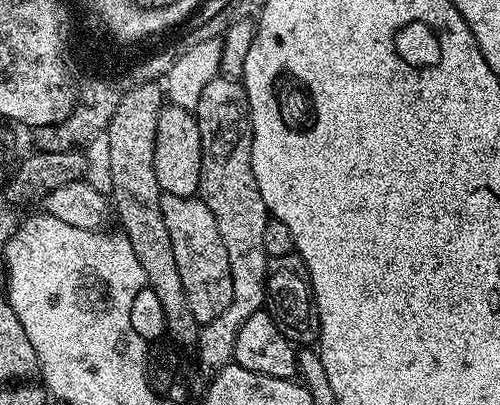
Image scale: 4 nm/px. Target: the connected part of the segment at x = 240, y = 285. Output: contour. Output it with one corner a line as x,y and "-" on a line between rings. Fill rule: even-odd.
224,75
210,79
210,83
203,88
202,95
198,98
194,116
198,125
198,134
201,135
201,179
198,196
206,203
206,207
210,207
210,211
214,214
214,223
218,223
218,235
222,235
222,243
226,247
226,255
230,263
230,279
234,287
230,307
226,307
226,311
222,311
218,319
203,325
200,337
194,346
201,367
215,371
233,360
234,343
238,339
238,331
242,331
242,323
246,323
250,315
261,312
265,308
264,288
270,258
263,247
263,235
270,214
266,203
262,203
262,195
258,191
258,183
254,179
252,170
252,114
248,111
248,96
243,84

